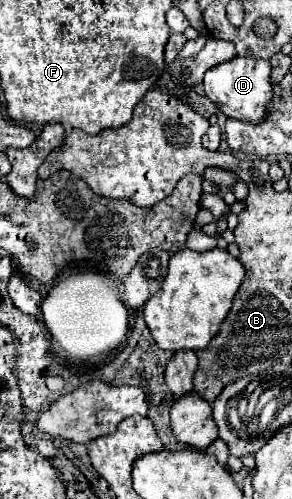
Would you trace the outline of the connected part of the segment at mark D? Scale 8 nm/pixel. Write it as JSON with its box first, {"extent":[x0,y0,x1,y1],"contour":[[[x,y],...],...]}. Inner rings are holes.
{"extent":[203,57,271,123],"contour":[[[235,57],[231,61],[219,63],[205,73],[203,87],[205,95],[227,115],[239,121],[261,123],[265,119],[265,103],[271,99],[271,65],[265,59]]]}

